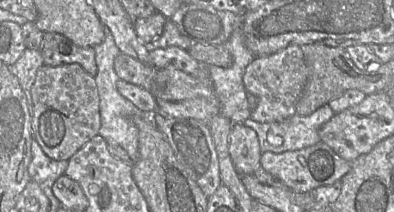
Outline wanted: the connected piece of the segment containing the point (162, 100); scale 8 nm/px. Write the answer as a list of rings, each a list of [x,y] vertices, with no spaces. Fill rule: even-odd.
[[[120,53],[114,60],[114,69],[119,79],[148,90],[156,99],[157,109],[173,118],[193,118],[209,124],[221,112],[206,65],[199,63],[198,75],[191,75],[174,67],[157,69]]]

